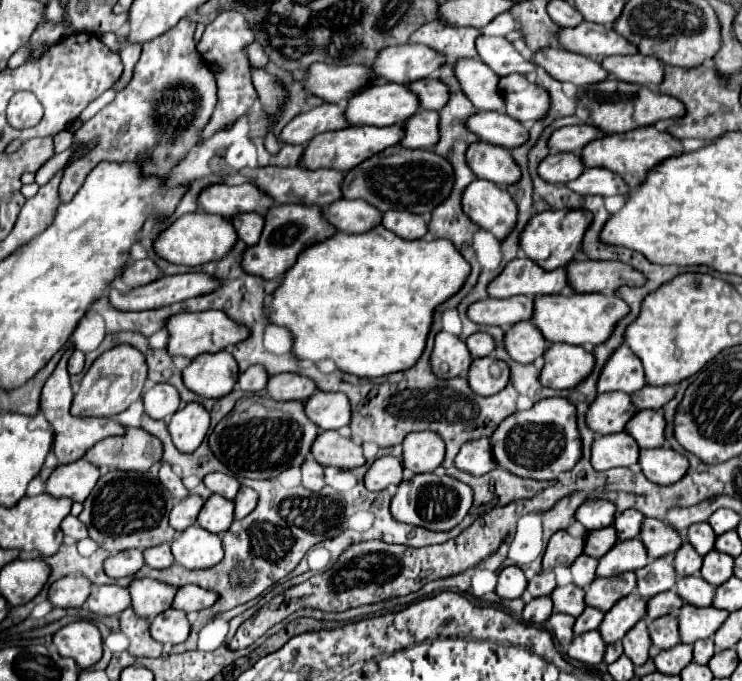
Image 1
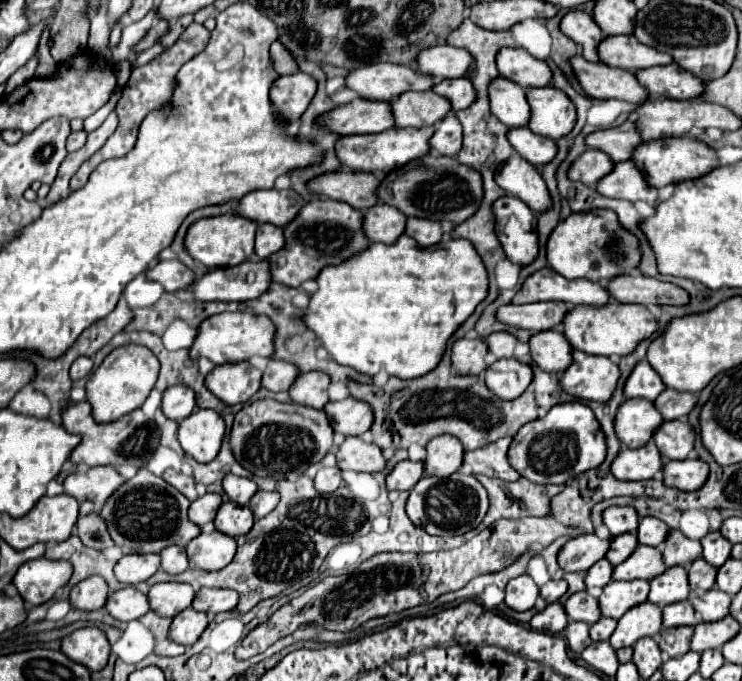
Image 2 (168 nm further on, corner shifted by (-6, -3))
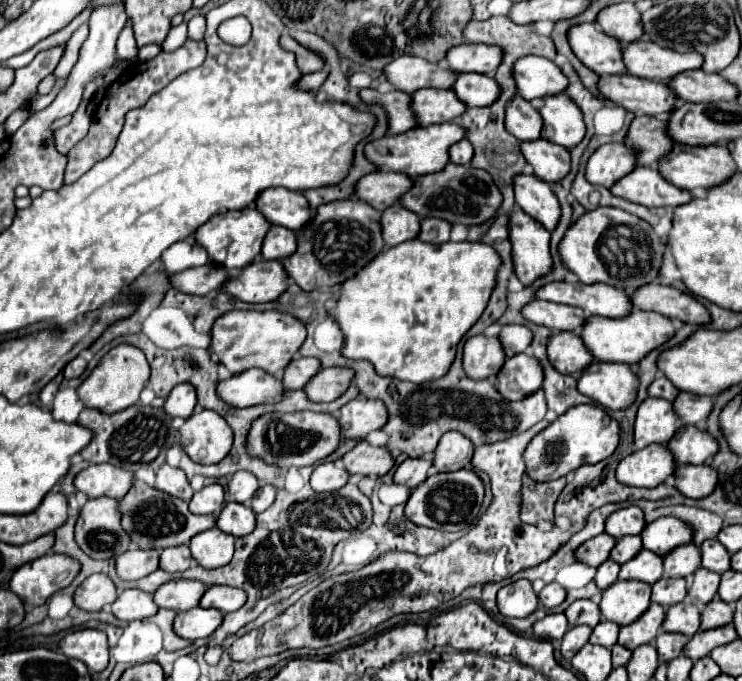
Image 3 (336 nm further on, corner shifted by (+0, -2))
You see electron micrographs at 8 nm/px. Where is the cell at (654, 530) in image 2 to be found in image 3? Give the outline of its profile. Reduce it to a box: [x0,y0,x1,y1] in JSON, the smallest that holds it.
[642,516,694,556]

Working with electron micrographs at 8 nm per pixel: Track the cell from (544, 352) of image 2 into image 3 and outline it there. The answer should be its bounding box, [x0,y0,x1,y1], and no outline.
[548,332,594,374]

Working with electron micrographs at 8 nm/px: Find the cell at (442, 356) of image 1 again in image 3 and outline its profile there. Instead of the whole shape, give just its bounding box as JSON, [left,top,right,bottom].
[464,336,506,380]

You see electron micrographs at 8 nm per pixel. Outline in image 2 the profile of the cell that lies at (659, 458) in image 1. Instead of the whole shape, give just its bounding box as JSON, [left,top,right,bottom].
[662,459,708,491]

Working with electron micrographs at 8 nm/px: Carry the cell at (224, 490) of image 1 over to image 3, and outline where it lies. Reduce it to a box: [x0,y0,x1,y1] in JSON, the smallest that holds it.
[228,470,258,504]

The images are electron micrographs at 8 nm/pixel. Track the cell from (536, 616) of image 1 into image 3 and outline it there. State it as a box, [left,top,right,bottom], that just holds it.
[534,614,568,640]

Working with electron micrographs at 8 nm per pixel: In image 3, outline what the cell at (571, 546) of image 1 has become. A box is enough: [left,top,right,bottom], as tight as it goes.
[576,534,616,568]

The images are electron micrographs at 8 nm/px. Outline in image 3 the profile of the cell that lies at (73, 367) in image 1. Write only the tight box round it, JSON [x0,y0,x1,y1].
[64,356,86,380]

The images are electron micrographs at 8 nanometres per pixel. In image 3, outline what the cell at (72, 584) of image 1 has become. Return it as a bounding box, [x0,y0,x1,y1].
[74,574,118,612]

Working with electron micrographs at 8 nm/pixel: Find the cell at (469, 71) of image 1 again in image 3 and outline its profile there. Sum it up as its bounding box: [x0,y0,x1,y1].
[508,96,542,142]

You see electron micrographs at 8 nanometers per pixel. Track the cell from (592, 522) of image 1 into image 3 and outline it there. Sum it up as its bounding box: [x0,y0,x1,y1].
[606,506,646,538]

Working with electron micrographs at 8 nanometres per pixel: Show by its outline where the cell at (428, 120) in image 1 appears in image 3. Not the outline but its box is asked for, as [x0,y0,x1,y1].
[450,140,474,166]

